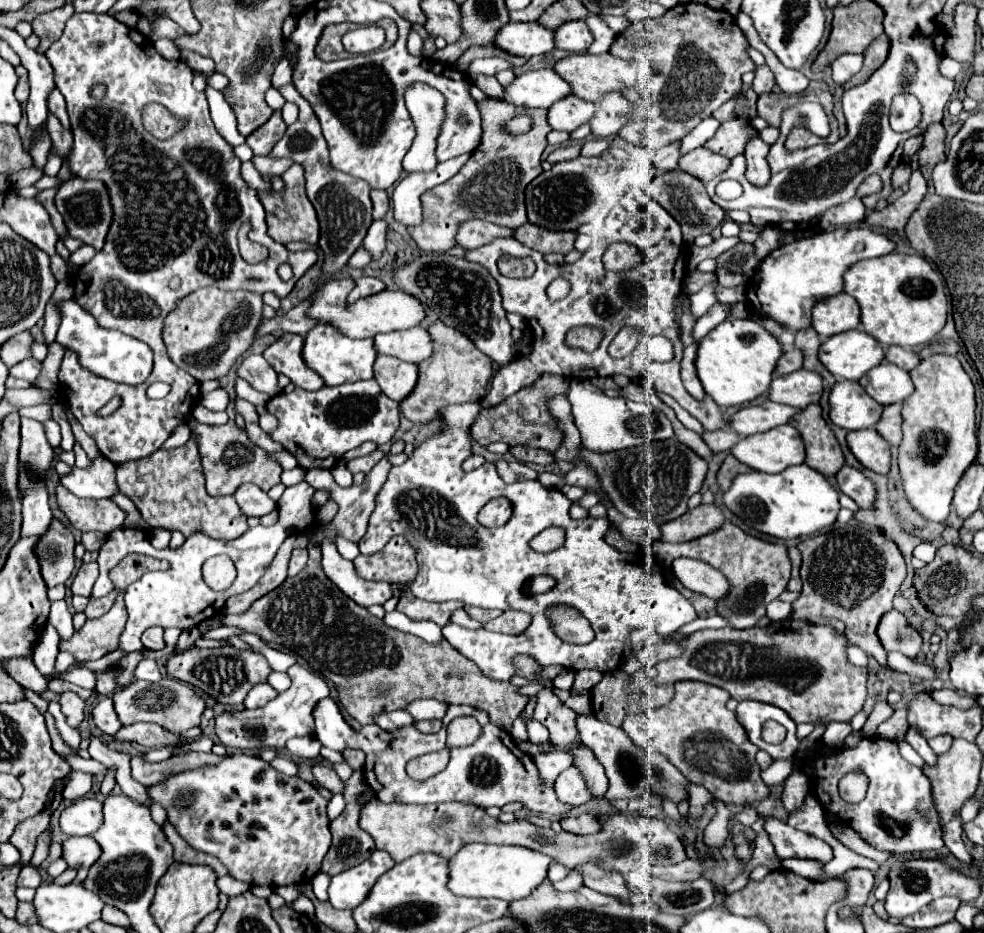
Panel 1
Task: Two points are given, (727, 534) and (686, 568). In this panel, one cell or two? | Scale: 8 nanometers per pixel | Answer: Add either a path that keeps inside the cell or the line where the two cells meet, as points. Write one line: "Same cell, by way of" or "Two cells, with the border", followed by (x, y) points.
Two cells, with the border (669, 571), (673, 560), (679, 557), (701, 560), (701, 562), (716, 568), (729, 580), (731, 585), (730, 595), (717, 602)

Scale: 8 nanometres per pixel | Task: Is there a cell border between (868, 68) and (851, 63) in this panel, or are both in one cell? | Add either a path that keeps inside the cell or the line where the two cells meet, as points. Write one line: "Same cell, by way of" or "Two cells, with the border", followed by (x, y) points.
Two cells, with the border (843, 87), (845, 82), (851, 80), (855, 74), (861, 71), (864, 64), (863, 53)

